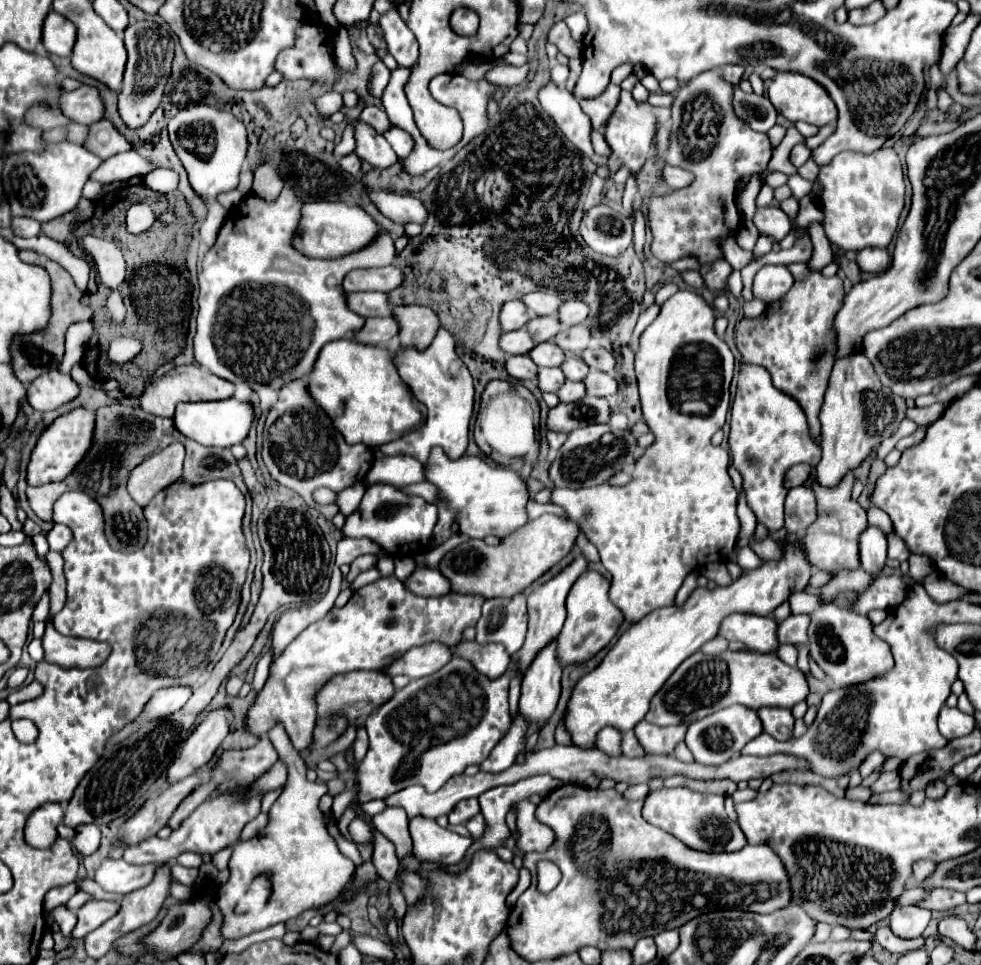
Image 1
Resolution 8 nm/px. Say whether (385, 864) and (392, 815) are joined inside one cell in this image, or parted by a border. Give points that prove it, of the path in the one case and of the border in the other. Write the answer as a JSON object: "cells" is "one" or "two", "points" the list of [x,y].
{"cells":"two","points":[[375,830],[378,830],[388,841],[394,844],[396,857],[401,862]]}

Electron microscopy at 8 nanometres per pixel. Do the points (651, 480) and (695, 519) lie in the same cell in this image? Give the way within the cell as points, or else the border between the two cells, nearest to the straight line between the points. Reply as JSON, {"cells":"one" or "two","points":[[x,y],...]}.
{"cells":"one","points":[[686,515]]}

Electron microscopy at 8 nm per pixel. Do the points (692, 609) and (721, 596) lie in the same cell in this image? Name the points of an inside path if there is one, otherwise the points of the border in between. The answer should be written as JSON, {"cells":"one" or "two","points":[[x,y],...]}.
{"cells":"one","points":[[710,607]]}

